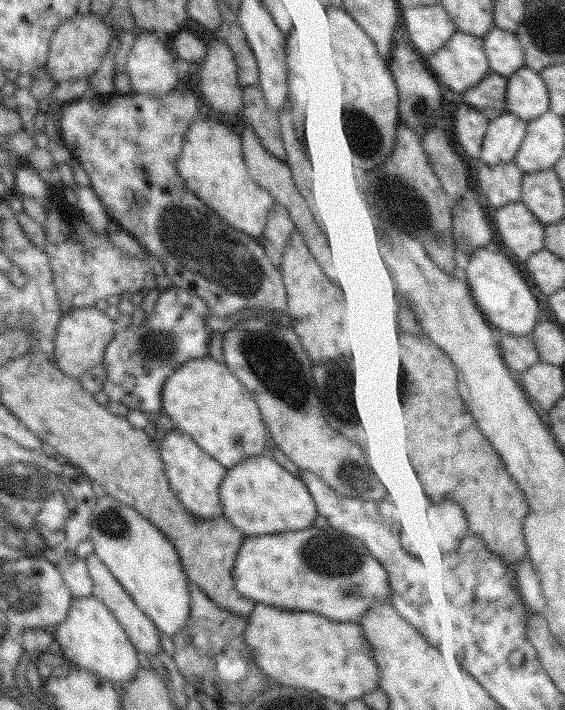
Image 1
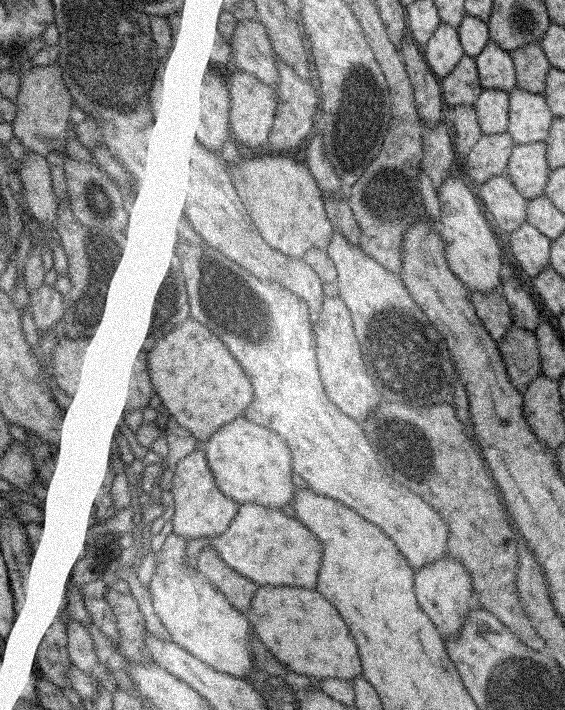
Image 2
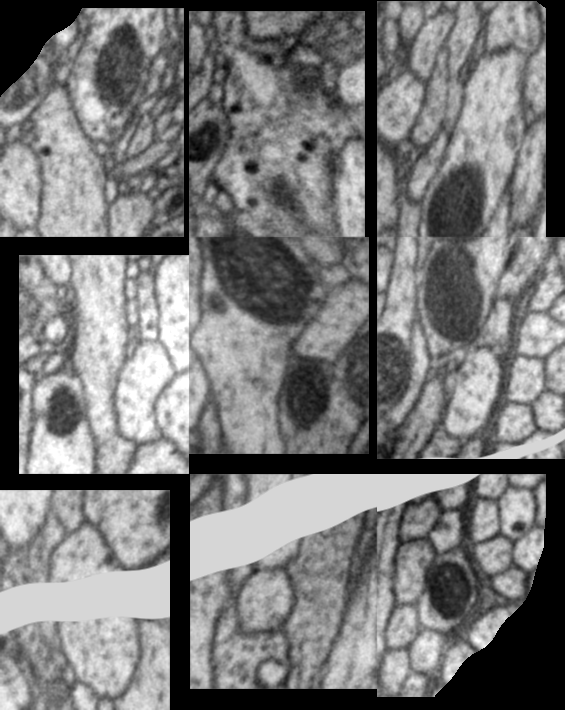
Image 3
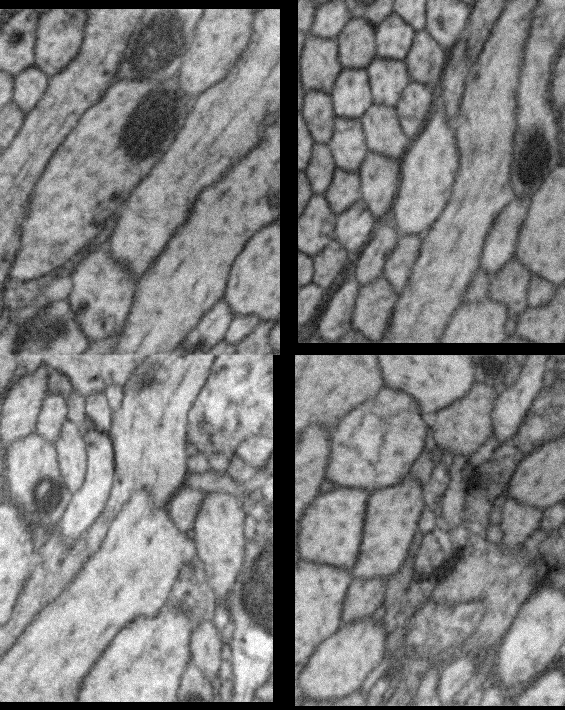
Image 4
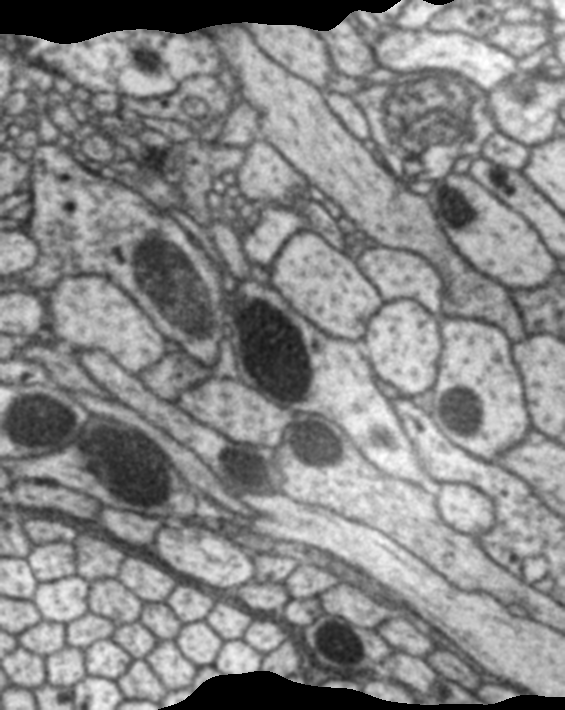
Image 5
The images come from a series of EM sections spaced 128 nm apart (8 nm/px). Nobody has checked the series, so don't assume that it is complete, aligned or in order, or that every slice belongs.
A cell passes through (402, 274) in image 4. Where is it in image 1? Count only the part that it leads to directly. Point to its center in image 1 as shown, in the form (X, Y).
(519, 353)

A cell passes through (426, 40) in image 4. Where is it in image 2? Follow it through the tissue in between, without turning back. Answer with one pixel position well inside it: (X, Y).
(462, 85)

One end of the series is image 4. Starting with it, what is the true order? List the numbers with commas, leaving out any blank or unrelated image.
4, 2, 3, 5, 1

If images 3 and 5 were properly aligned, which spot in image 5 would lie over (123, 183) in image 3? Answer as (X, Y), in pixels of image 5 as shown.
(246, 143)

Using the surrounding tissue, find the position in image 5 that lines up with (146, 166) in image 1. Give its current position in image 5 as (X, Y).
(93, 238)

